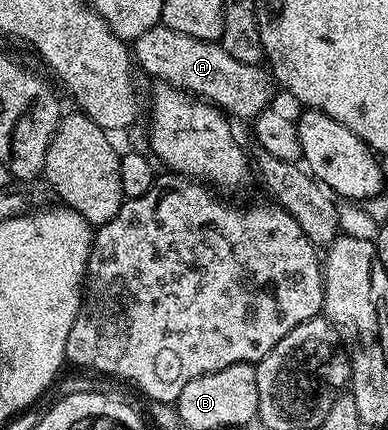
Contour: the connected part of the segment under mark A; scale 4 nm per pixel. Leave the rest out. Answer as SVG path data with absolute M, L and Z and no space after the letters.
M157 25L134 41L134 59L139 70L141 67L146 74L153 75L153 80L189 91L205 103L212 103L220 108L225 116L233 120L252 121L257 115L269 110L271 103L268 102L272 99L272 87L274 88L271 74L263 66L234 61L234 57L230 57L230 53L226 53L219 42L186 37L186 33Z

